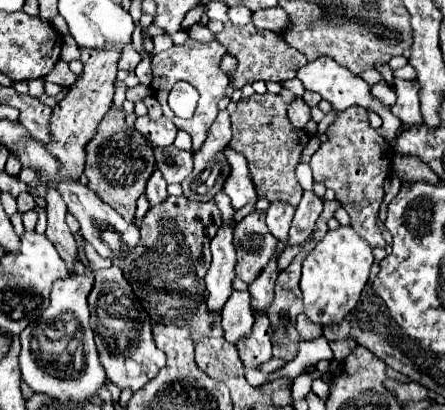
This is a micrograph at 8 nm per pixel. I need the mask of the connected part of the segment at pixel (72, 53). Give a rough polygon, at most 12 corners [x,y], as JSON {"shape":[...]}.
{"shape":[[71,35],[63,37],[61,59],[79,59],[77,43]]}

